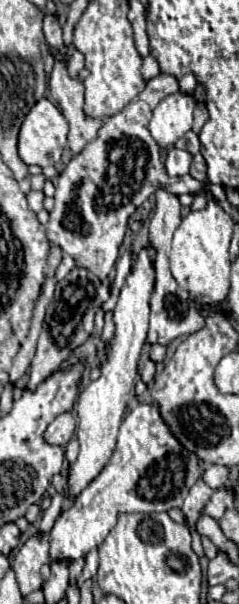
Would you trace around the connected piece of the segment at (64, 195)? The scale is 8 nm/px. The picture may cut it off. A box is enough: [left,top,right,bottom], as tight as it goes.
[47,73,179,279]

